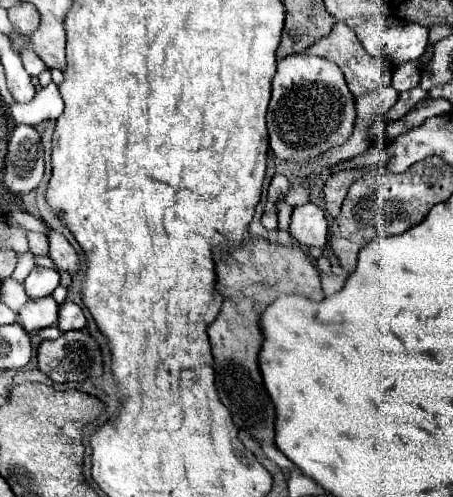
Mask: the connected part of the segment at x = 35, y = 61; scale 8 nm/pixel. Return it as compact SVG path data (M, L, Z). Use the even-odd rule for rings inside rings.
M25 50L23 52L23 66L25 66L25 70L35 78L35 76L39 76L43 70L45 70L45 64L41 64L41 60L31 52L31 50Z

